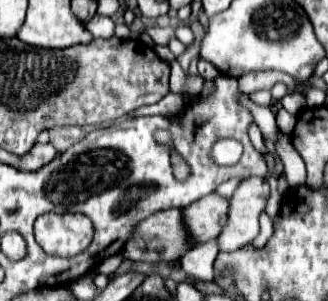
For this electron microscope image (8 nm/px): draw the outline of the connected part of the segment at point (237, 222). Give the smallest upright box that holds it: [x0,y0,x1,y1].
[217,179,269,251]

